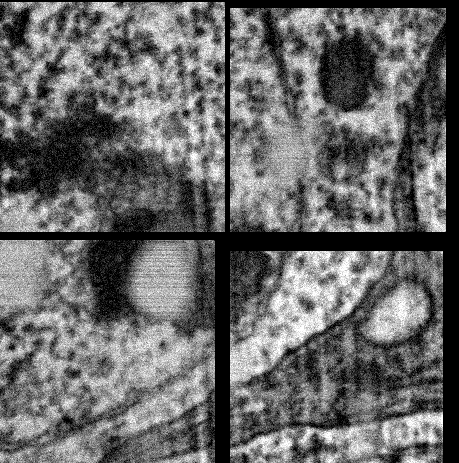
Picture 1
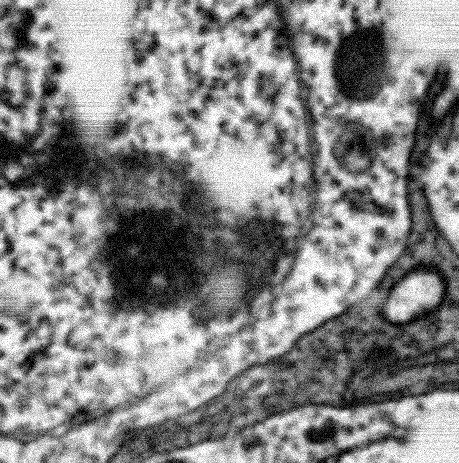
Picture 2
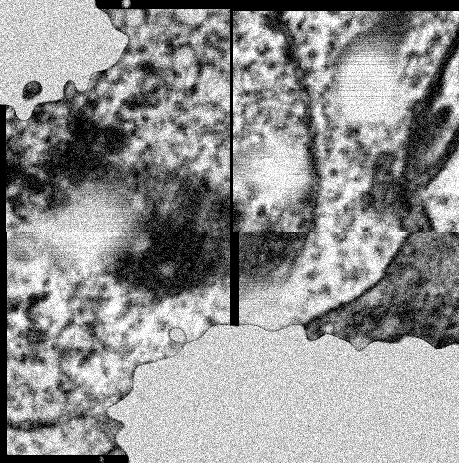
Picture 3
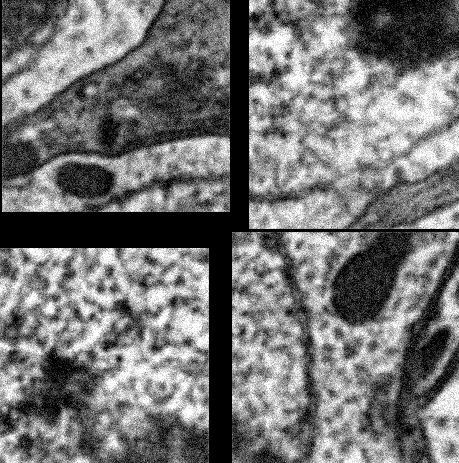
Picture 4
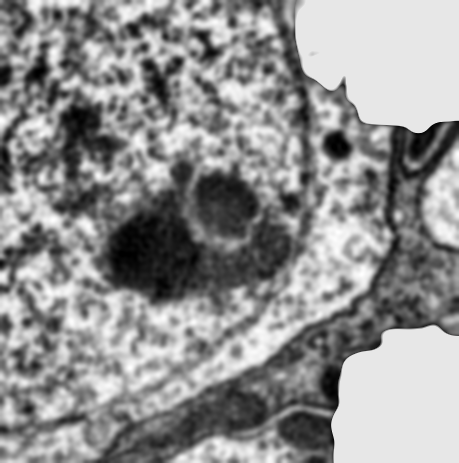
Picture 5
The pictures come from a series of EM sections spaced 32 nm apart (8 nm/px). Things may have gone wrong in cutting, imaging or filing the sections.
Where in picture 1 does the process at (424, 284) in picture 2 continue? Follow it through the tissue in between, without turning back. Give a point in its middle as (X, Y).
(399, 314)

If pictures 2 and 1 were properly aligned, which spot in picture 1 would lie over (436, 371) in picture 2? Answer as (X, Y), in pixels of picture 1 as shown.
(420, 390)

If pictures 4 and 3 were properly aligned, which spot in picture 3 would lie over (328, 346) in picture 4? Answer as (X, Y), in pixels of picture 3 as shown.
(329, 126)

